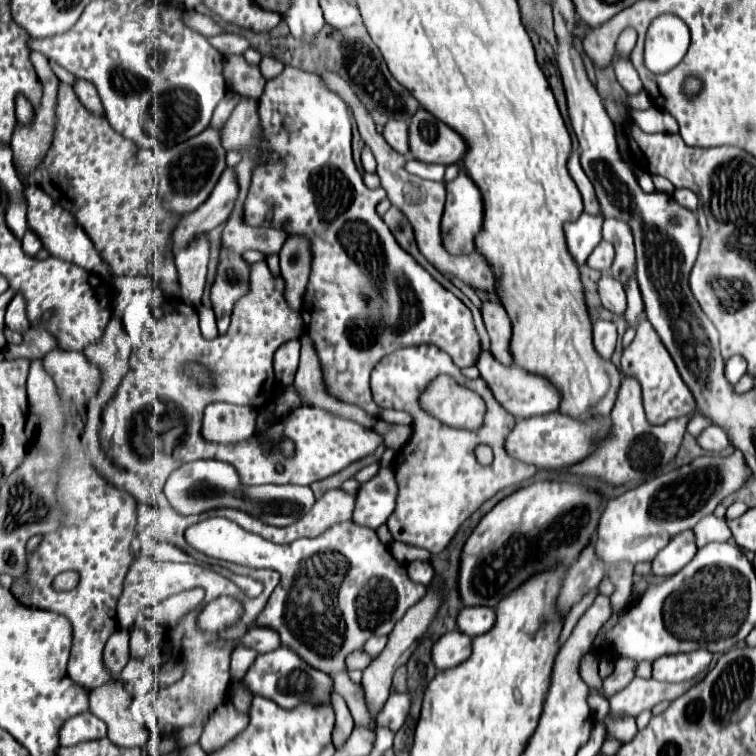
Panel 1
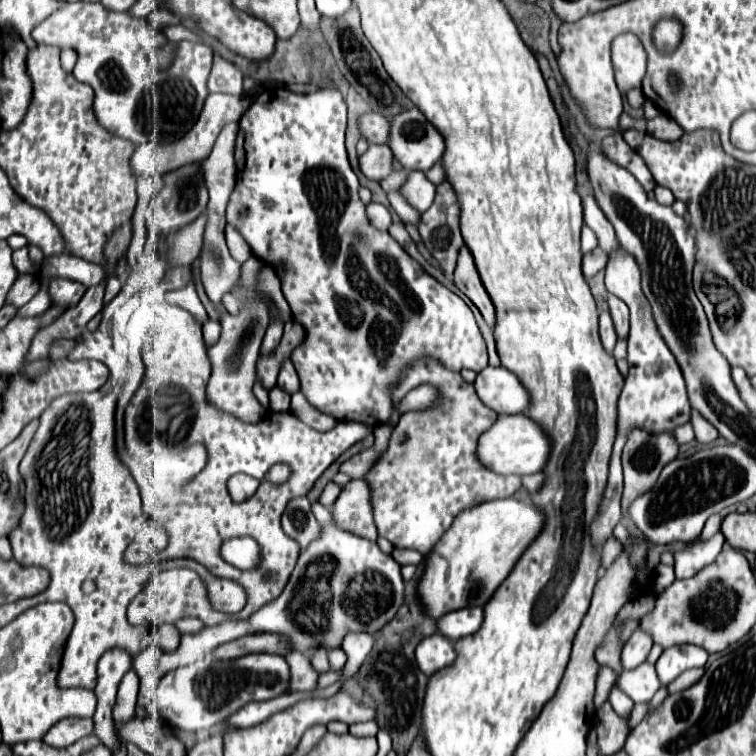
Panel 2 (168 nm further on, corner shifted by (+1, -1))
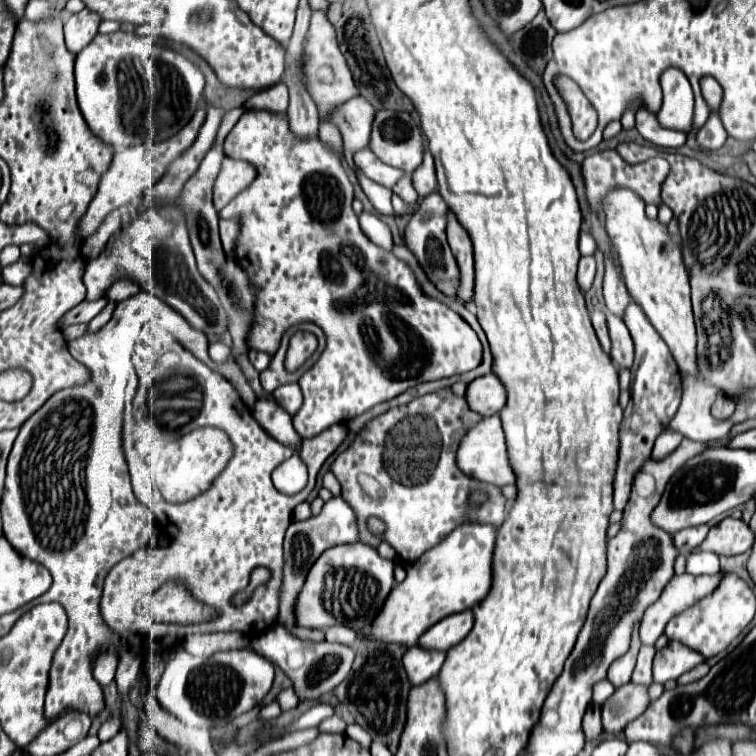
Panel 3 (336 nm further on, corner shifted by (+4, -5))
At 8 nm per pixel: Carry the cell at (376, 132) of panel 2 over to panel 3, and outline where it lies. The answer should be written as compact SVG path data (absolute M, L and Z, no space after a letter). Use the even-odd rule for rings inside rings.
M354 97L344 107L338 107L332 113L332 119L344 139L344 157L349 167L354 171L353 155L356 151L364 149L370 145L370 133L372 133L372 123L374 123L376 109L366 103L366 99Z

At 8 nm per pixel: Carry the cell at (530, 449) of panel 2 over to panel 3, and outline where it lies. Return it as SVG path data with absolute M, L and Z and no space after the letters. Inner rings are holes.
M500 415L486 417L476 427L472 427L472 431L468 431L468 435L460 443L460 451L456 455L456 461L460 463L460 469L466 475L476 477L480 481L494 483L498 487L516 483L516 473L512 471L512 465L508 461L508 447L506 447L506 437L504 437Z

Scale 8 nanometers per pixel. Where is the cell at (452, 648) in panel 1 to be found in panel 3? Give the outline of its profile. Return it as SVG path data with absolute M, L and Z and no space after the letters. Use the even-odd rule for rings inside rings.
M414 645L404 655L404 669L408 671L408 679L412 679L412 685L422 685L438 675L440 667L444 665L444 659L446 659L444 651Z

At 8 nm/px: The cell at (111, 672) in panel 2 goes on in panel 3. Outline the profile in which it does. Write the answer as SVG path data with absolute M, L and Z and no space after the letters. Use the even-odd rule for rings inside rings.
M100 653L96 657L96 663L94 663L94 679L104 687L104 685L110 685L114 681L114 675L116 675L116 667L118 667L118 657L116 655L110 655L110 653Z

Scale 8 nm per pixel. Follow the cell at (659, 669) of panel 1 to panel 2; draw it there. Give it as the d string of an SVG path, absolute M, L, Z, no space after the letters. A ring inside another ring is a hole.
M679 645L679 647L665 649L655 663L659 681L663 685L669 685L683 671L693 669L693 667L705 667L707 657L709 657L709 653L695 645Z

